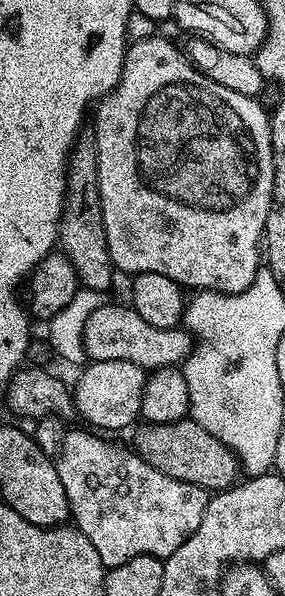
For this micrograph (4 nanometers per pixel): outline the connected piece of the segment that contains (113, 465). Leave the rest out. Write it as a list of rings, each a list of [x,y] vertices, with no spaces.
[[[68,428],[65,443],[61,443],[61,451],[58,457],[54,458],[57,475],[61,475],[61,487],[65,487],[65,499],[69,499],[70,520],[73,522],[74,528],[80,529],[89,539],[89,543],[93,543],[97,555],[101,555],[101,563],[107,569],[117,567],[137,555],[149,555],[160,559],[173,555],[173,551],[177,551],[177,547],[181,547],[181,543],[185,543],[185,539],[189,539],[189,535],[193,535],[193,531],[197,531],[197,527],[201,527],[201,515],[205,515],[205,507],[209,500],[208,490],[197,487],[193,483],[181,483],[181,479],[173,479],[173,475],[164,475],[162,471],[157,471],[157,467],[149,467],[149,463],[145,463],[145,459],[141,459],[138,453],[132,451],[128,446],[127,450],[123,445],[114,445],[113,442],[106,441],[103,438],[106,436],[100,435],[98,432],[83,429]]]

